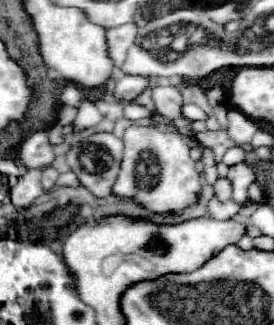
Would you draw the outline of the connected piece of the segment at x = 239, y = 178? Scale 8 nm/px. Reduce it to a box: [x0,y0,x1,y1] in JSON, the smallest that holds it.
[227,162,255,202]

